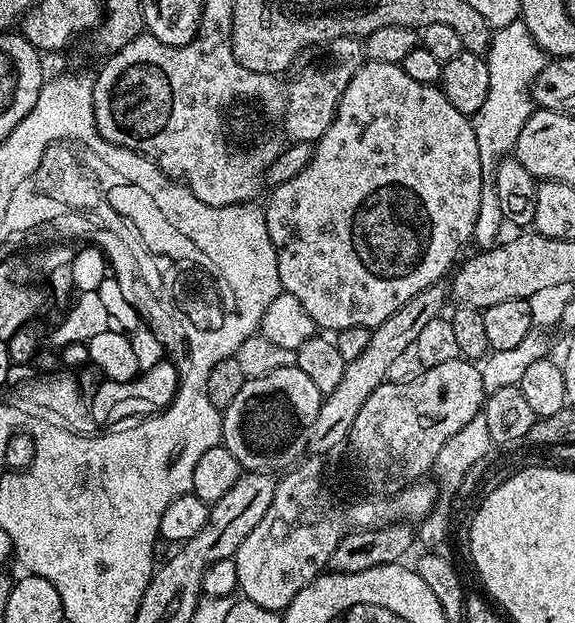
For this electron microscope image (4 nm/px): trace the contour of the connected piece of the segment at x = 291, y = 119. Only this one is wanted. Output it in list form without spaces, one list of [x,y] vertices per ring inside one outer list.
[[[360,38],[342,39],[339,47],[341,47],[341,56],[330,67],[321,67],[317,72],[309,71],[306,75],[299,76],[293,84],[288,84],[283,131],[294,143],[313,145],[323,137],[323,133],[327,133],[337,112],[339,101],[343,97],[343,89],[347,89],[351,77],[355,77],[355,73],[361,68],[363,43]]]

